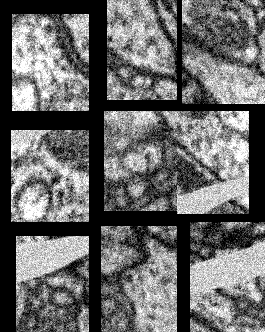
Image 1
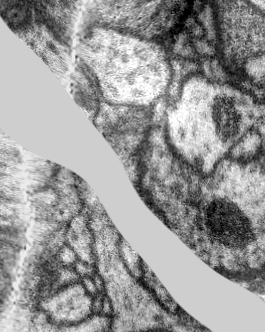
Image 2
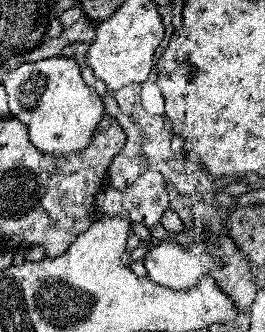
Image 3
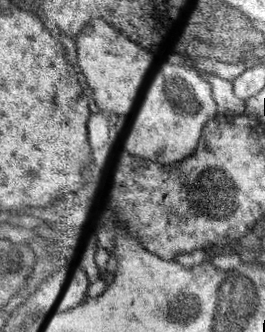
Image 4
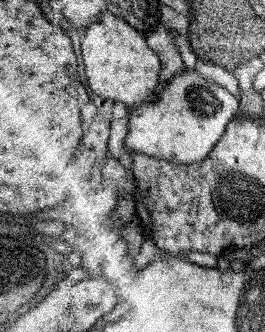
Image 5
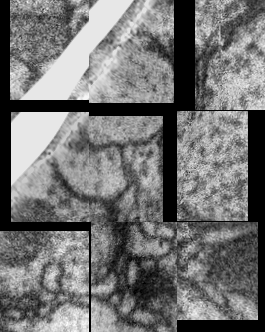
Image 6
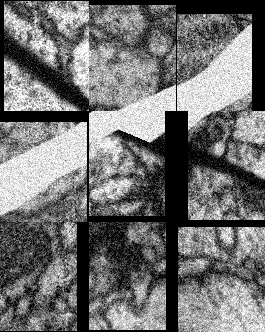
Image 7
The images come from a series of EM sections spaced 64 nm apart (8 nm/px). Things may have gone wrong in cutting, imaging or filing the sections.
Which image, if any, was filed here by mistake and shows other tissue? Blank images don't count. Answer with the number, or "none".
1

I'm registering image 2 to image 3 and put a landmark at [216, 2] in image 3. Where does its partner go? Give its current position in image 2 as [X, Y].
[42, 37]

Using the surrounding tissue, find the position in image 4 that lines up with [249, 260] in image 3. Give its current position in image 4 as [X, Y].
[11, 293]

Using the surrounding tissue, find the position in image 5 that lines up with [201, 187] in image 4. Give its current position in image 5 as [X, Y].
[222, 186]

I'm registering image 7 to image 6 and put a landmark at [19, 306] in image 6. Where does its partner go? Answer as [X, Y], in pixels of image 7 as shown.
[263, 263]

